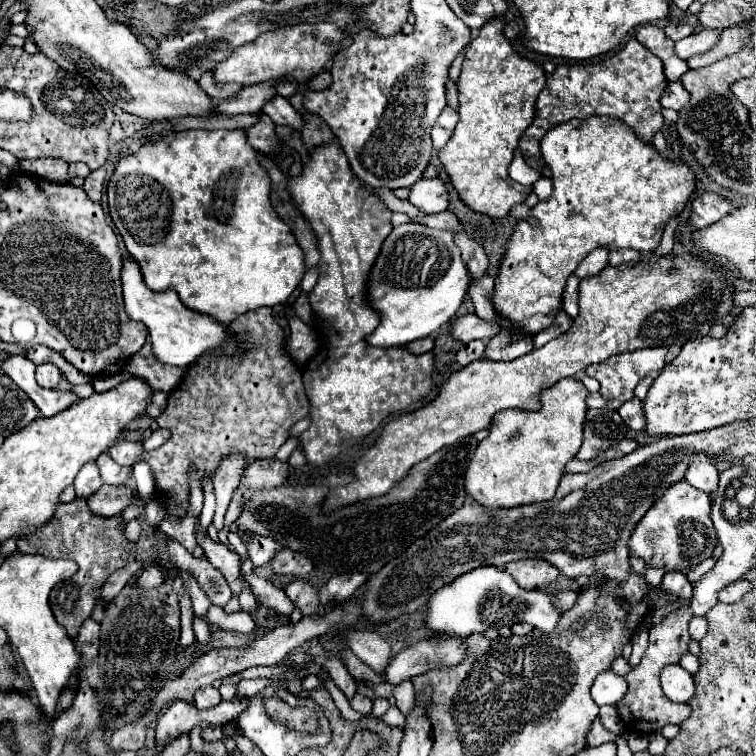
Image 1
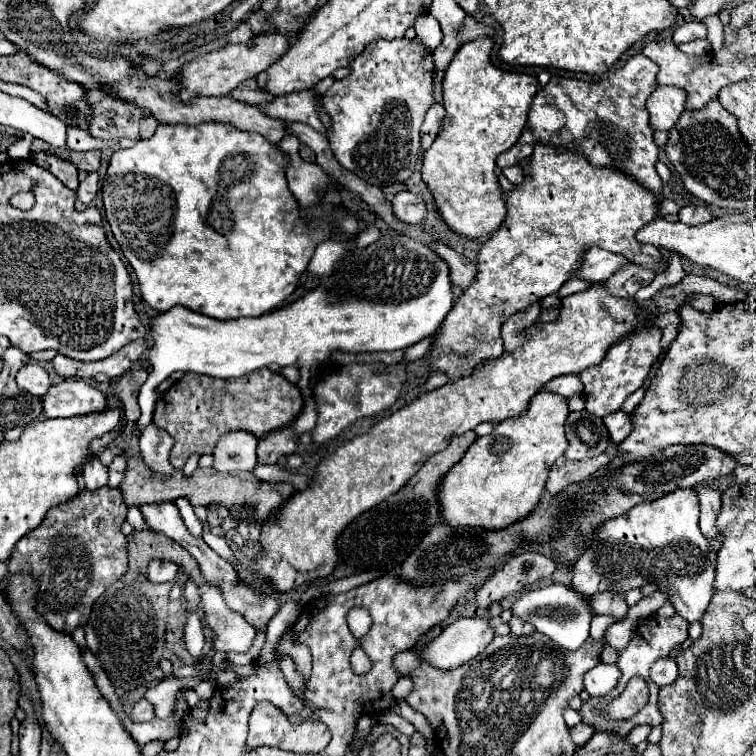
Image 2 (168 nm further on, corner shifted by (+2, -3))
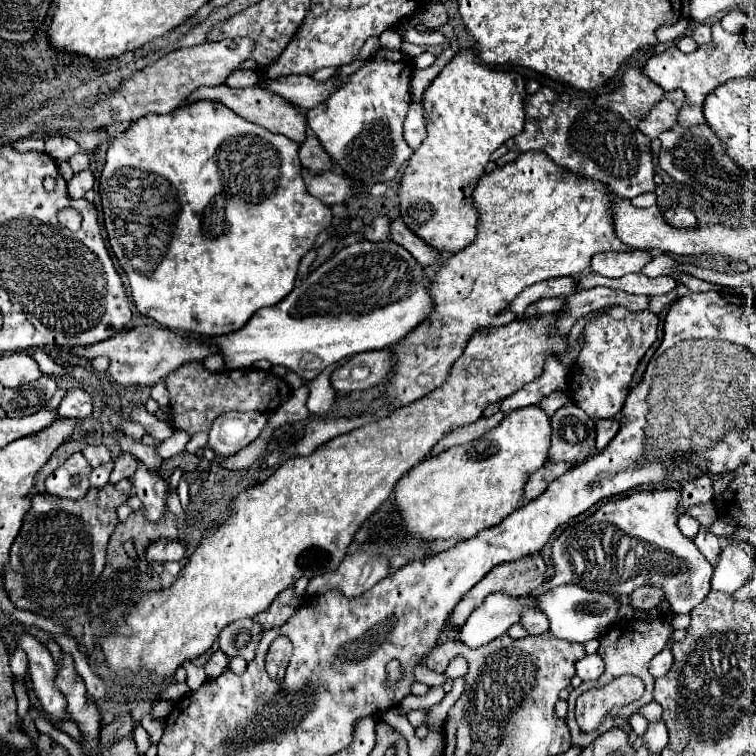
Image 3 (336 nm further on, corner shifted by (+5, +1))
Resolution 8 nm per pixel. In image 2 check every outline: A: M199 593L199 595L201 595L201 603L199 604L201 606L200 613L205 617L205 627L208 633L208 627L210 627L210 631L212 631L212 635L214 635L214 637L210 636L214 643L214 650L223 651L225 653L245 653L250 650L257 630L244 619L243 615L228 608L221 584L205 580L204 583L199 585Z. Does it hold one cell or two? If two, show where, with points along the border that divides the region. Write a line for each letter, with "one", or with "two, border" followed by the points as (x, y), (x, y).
A: one

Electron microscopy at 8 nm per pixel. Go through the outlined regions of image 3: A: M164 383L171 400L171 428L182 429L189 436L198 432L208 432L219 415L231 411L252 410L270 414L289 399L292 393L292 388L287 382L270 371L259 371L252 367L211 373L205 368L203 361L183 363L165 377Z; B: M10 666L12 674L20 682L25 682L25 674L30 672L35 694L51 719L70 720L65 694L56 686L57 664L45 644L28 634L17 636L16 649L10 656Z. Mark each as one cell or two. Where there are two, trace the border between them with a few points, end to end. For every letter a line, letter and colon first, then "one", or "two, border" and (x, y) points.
A: one
B: two, border (16, 647), (18, 646), (26, 655), (28, 670)

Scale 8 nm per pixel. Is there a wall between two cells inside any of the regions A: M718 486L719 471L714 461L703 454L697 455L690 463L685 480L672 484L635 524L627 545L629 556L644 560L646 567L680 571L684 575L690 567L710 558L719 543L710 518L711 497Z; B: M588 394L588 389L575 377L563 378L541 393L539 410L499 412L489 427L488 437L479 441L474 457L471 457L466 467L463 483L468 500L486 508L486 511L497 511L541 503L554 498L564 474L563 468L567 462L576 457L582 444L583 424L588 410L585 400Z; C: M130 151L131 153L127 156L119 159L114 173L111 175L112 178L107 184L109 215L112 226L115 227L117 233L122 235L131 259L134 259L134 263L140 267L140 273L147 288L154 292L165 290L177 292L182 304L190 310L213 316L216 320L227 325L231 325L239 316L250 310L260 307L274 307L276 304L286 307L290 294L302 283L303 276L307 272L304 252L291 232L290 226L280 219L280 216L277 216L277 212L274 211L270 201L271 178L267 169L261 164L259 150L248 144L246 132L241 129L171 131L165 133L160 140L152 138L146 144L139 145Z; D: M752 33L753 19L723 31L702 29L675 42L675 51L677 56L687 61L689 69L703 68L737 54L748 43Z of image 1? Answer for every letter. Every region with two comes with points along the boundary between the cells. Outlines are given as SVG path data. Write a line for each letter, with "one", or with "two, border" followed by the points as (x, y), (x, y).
A: two, border (685, 479), (698, 490), (710, 497)
B: one
C: one
D: two, border (721, 31), (720, 38), (715, 46), (704, 54), (692, 56), (687, 61)

